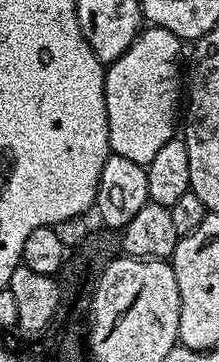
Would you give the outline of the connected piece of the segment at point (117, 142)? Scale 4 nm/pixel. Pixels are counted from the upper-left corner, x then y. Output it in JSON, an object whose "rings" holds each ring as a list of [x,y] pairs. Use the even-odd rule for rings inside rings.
{"rings":[[[147,25],[134,41],[115,62],[105,67],[104,104],[108,112],[108,136],[110,149],[113,153],[136,160],[136,164],[147,167],[151,160],[168,144],[168,140],[176,137],[174,125],[179,125],[180,110],[178,114],[178,101],[184,98],[184,66],[178,61],[182,58],[183,39],[177,38],[159,26]]]}

